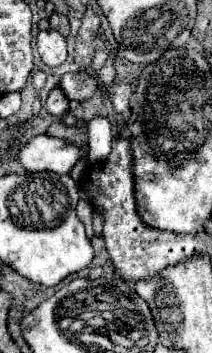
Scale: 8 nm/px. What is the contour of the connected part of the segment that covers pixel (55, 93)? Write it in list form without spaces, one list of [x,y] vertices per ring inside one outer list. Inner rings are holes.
[[[54,87],[52,93],[48,95],[46,111],[48,111],[50,115],[54,115],[54,117],[62,117],[62,115],[70,109],[68,105],[70,105],[70,101],[68,101],[68,97],[64,97],[62,89],[60,89],[60,87]]]

